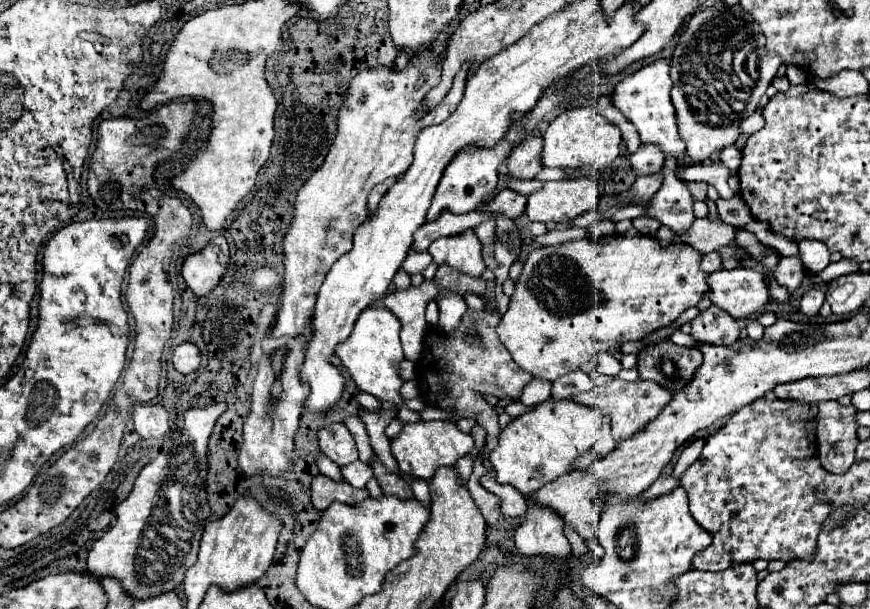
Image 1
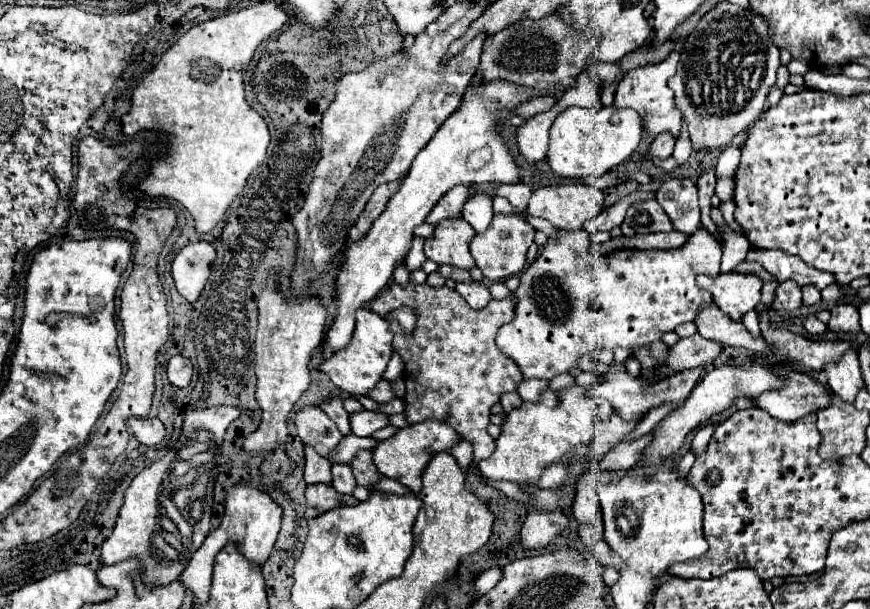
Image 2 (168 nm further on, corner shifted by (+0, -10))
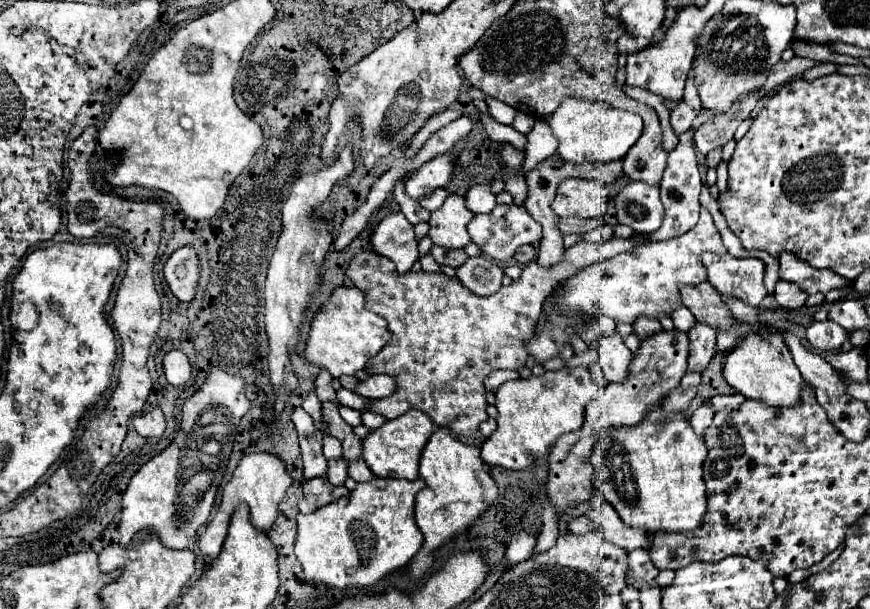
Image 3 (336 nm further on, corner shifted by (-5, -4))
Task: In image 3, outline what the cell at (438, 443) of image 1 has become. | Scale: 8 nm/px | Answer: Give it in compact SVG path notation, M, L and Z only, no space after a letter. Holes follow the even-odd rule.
M409 410L407 414L399 416L397 420L387 420L381 428L371 430L363 440L363 454L361 458L377 478L407 478L415 480L419 476L419 456L423 446L433 432L433 422L421 410Z

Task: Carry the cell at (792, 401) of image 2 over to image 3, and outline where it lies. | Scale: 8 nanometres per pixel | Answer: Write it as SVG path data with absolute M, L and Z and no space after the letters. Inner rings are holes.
M765 324L753 334L743 336L741 342L727 354L723 376L745 398L761 400L769 406L797 406L799 392L805 384L791 358L791 352L787 350L787 344L783 342L783 334L779 334L777 328ZM763 332L767 332L769 336L763 338Z

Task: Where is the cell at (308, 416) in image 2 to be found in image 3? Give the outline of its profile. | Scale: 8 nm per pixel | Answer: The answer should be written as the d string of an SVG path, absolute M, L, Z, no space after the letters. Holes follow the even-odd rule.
M311 388L309 394L307 394L307 398L303 400L301 408L311 414L311 418L315 420L315 424L317 424L323 432L327 432L327 428L325 428L325 424L323 424L323 420L321 420L321 406L319 406L319 404L321 404L321 402L319 402L319 398L317 398L317 394L315 394L315 388Z

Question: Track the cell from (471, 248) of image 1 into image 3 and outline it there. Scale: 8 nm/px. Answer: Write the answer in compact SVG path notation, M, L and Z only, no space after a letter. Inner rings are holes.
M451 194L447 202L429 218L429 238L437 246L445 248L465 248L471 238L467 234L467 222L473 218L473 212L467 210L465 198Z

